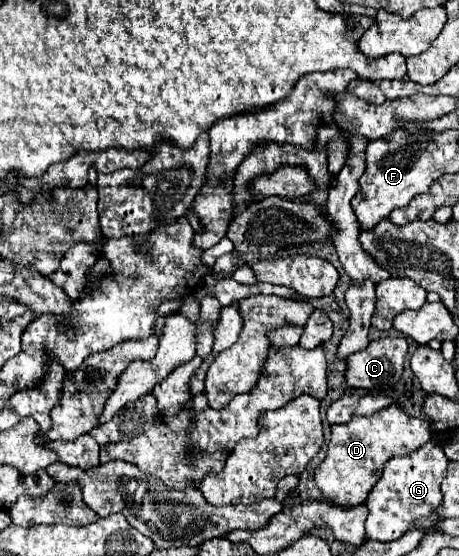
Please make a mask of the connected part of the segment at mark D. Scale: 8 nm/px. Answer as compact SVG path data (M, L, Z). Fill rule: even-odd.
M391 404L371 416L355 416L355 420L331 426L325 460L315 468L315 482L325 496L341 506L357 506L367 500L375 480L383 474L383 464L395 454L409 454L431 438L431 424L421 418L407 416L399 406Z

